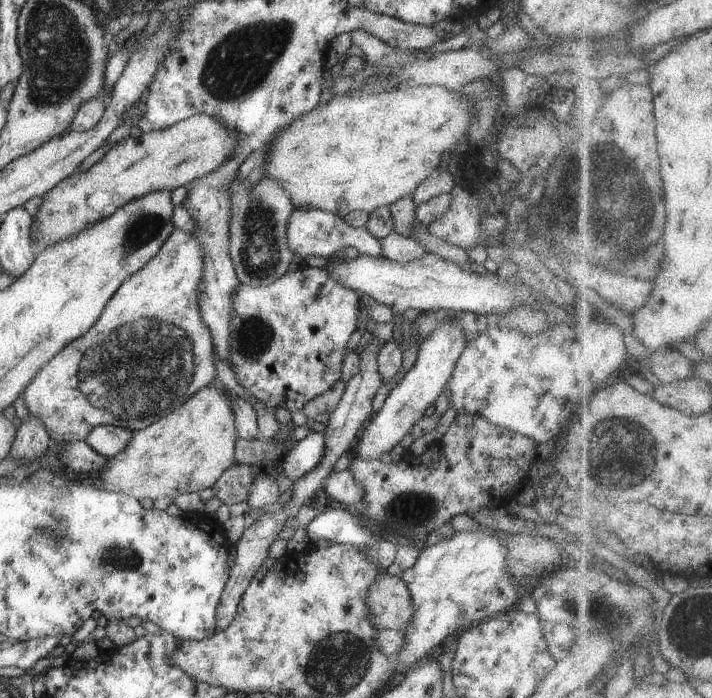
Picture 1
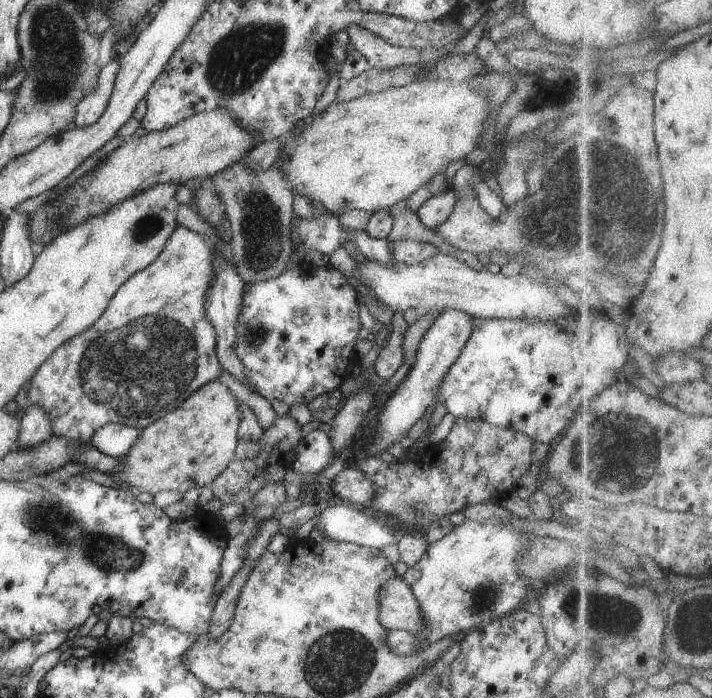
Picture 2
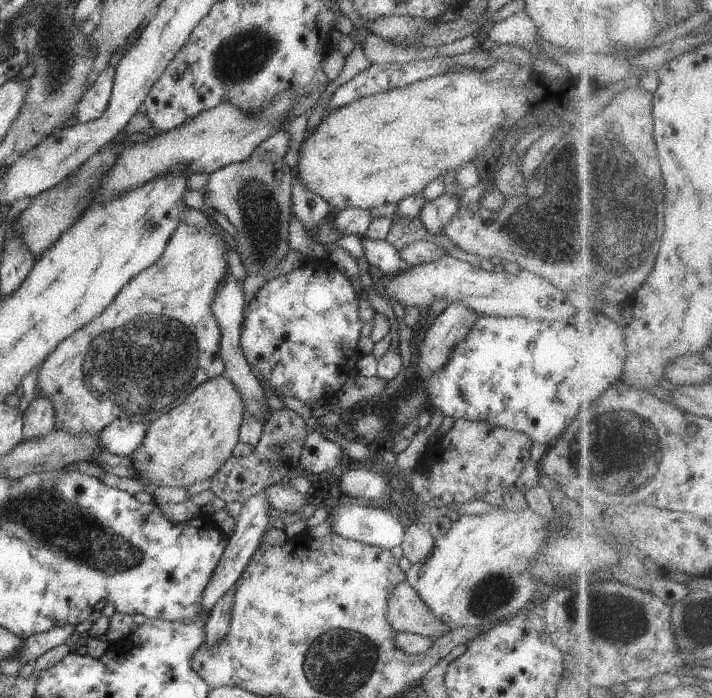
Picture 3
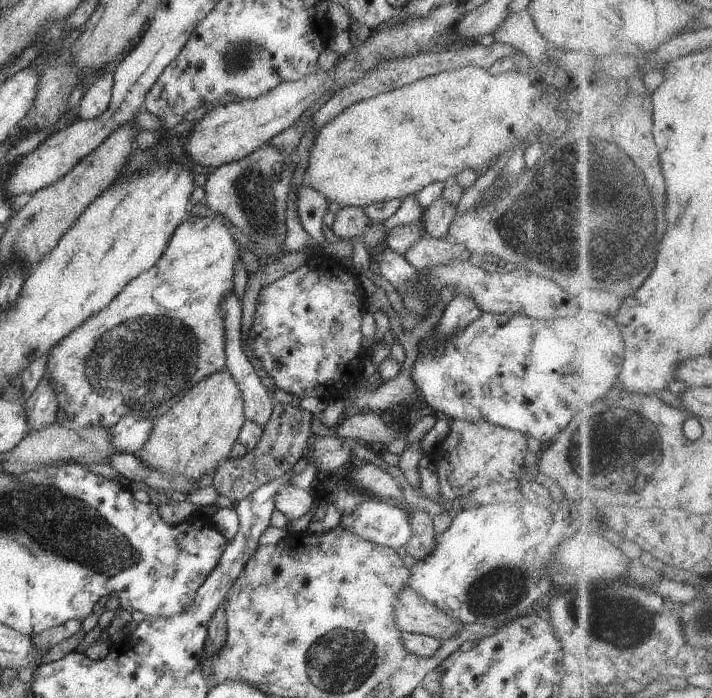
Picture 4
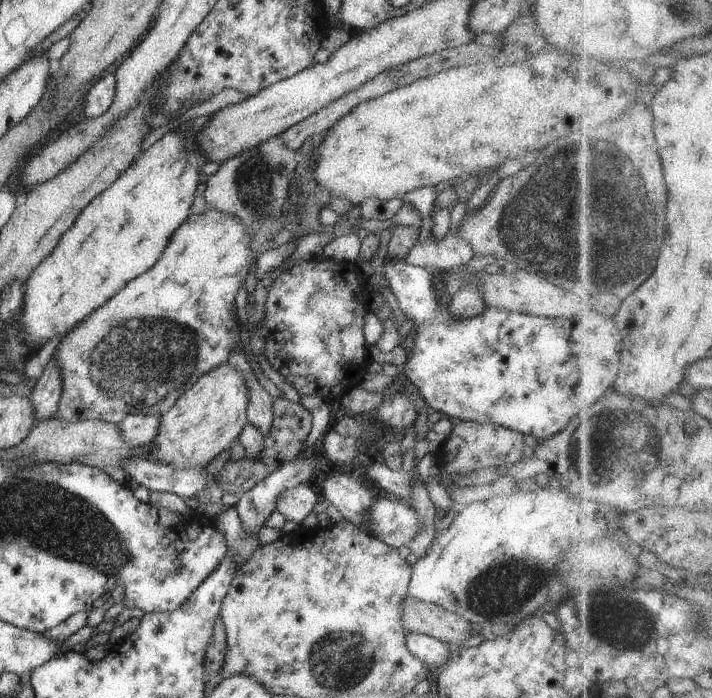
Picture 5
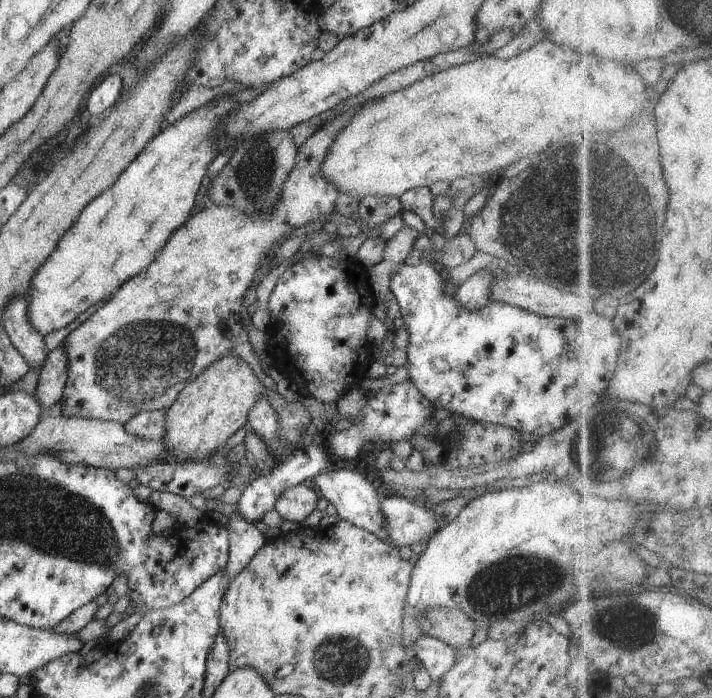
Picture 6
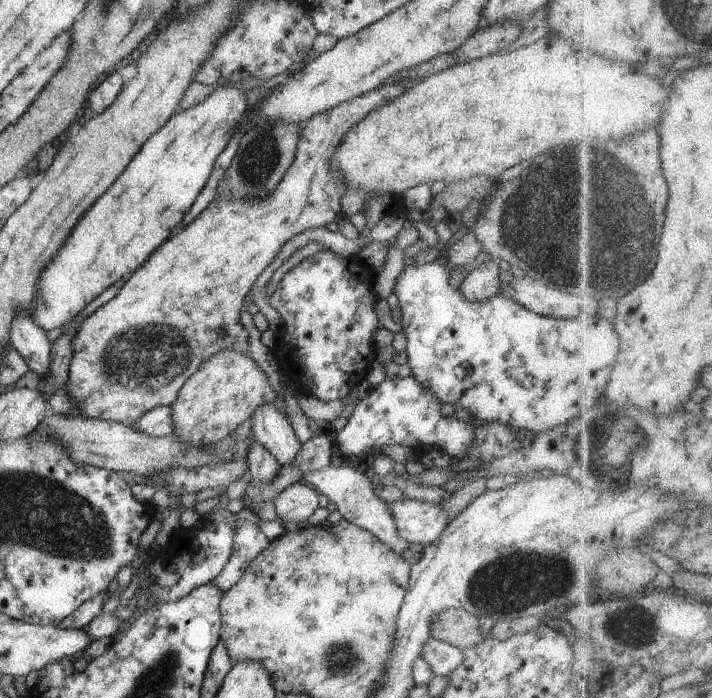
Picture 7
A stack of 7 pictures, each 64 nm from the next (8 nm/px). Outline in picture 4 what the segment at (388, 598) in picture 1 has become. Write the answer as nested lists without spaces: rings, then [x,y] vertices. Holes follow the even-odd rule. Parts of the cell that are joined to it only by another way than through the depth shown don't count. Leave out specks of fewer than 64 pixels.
[[[409,585],[398,594],[394,606],[394,620],[400,632],[424,634],[448,640],[458,634],[465,624],[460,624],[453,615],[446,614],[416,594]]]

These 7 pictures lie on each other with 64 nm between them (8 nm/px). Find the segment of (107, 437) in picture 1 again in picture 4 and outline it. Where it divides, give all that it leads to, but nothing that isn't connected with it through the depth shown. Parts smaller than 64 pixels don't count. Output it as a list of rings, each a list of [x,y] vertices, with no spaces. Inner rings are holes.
[[[123,416],[114,426],[108,427],[112,446],[118,450],[118,453],[135,455],[150,438],[152,426],[154,421],[150,418]]]

